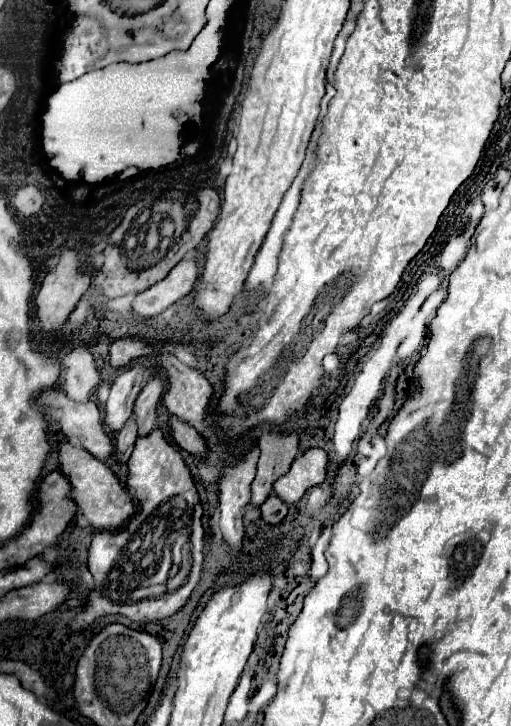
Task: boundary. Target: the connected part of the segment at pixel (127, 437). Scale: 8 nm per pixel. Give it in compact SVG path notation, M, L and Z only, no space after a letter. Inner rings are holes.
M127 420L125 428L115 436L113 444L115 444L115 450L113 450L113 460L117 460L119 464L127 464L131 452L133 452L133 446L135 446L135 440L137 440L137 428L133 424L133 420Z

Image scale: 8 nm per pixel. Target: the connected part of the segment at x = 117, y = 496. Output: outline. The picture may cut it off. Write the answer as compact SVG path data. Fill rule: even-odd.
M59 442L57 446L59 458L57 458L57 470L67 476L71 484L69 498L77 504L85 520L95 528L95 530L117 530L129 520L135 512L135 504L129 498L125 486L115 478L115 474L95 456L91 456L85 448L73 446L69 442Z

